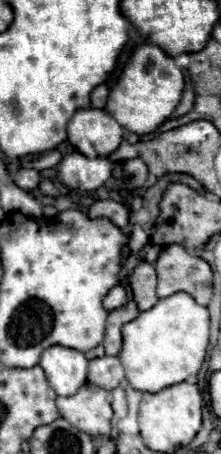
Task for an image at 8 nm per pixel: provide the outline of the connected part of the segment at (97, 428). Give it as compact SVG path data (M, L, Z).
M86 383L72 397L56 399L58 411L72 427L92 435L92 437L108 437L112 423L112 405L108 401L108 391Z

